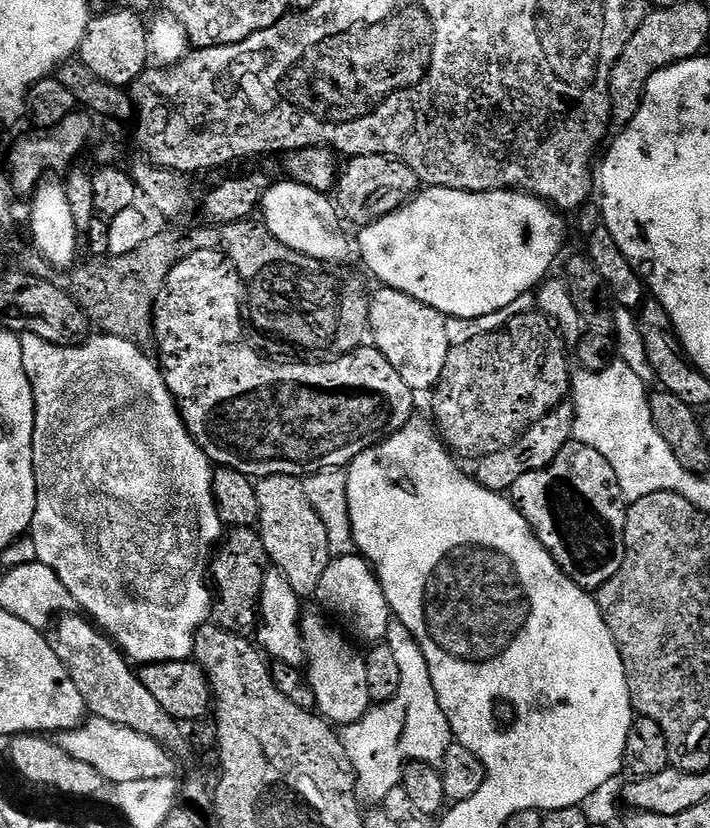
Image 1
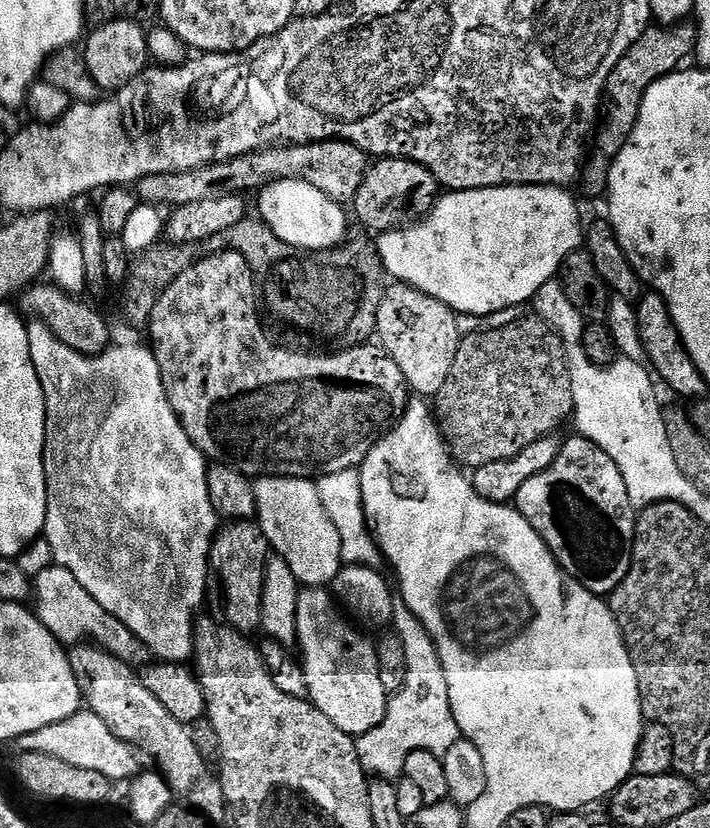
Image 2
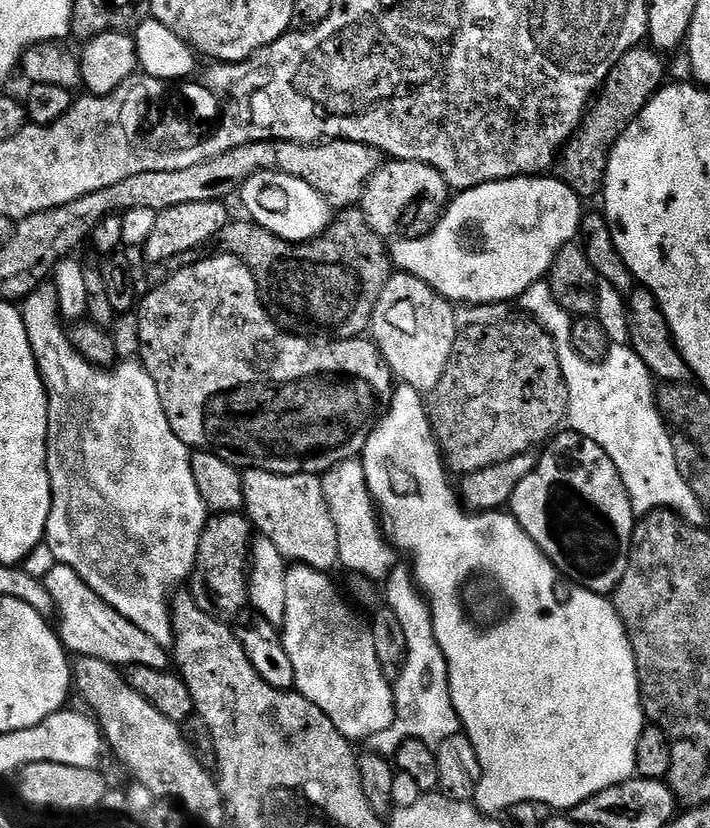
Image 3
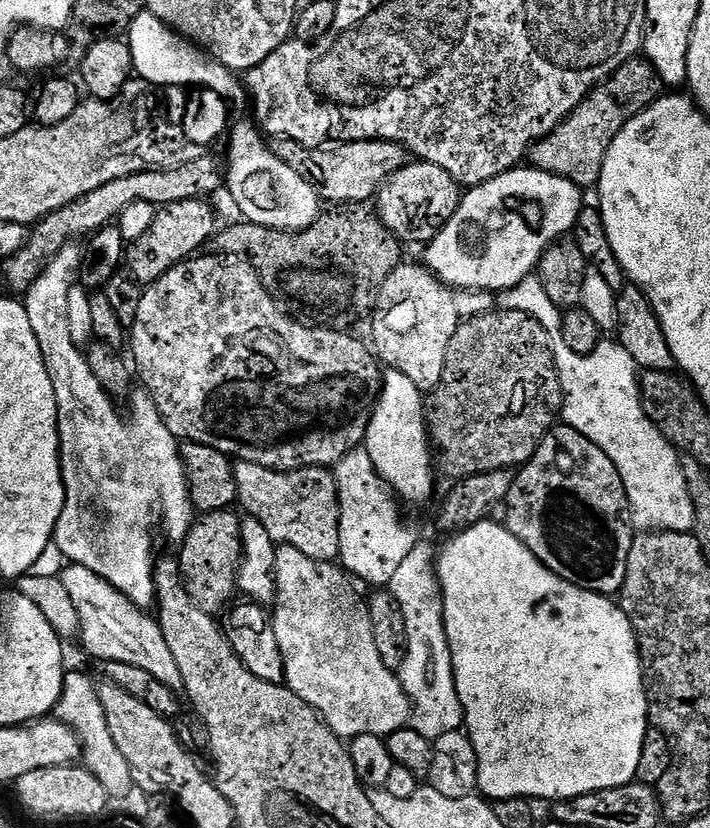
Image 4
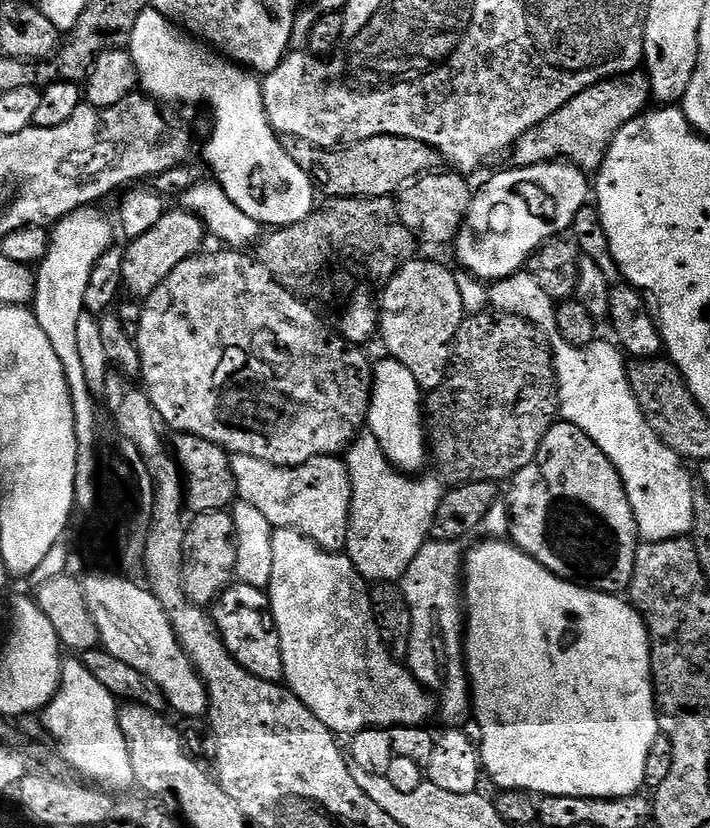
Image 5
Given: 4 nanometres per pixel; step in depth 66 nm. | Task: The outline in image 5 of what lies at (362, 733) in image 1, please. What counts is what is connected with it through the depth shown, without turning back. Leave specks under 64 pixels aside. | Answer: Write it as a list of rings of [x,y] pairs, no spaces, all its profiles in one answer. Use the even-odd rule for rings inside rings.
[[[429,542],[418,550],[402,577],[404,601],[408,603],[412,632],[409,634],[410,646],[406,657],[407,667],[413,676],[424,685],[429,693],[438,701],[438,716],[445,720],[448,728],[465,727],[464,723],[473,719],[472,690],[468,683],[468,670],[464,658],[464,630],[466,616],[462,611],[462,552],[461,545],[456,542]]]

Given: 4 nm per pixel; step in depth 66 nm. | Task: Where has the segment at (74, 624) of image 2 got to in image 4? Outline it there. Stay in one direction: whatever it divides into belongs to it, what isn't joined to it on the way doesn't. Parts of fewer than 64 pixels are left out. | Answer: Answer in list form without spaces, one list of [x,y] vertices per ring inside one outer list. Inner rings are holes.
[[[69,563],[63,570],[62,579],[78,610],[79,639],[84,640],[84,648],[90,655],[97,656],[100,662],[113,660],[130,662],[130,666],[142,666],[142,670],[154,674],[158,682],[166,682],[166,686],[177,690],[183,689],[182,674],[174,662],[174,654],[170,654],[170,646],[166,646],[160,621],[155,615],[130,602],[130,598],[110,586],[110,582],[98,578],[94,570],[86,570],[86,566]]]

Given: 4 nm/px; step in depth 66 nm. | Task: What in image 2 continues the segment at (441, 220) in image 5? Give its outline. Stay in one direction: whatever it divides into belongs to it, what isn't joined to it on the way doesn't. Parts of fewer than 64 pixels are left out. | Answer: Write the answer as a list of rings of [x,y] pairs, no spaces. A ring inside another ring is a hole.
[[[380,158],[360,178],[354,197],[356,216],[373,234],[390,232],[401,225],[408,226],[431,212],[438,199],[436,179],[422,165],[412,160]]]

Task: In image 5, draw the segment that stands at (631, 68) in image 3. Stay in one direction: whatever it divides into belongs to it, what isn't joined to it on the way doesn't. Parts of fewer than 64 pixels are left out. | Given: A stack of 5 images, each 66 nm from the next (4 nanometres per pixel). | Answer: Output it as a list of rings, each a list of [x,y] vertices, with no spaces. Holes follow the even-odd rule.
[[[643,70],[621,72],[597,84],[589,84],[574,98],[570,98],[562,110],[554,110],[550,118],[526,130],[526,134],[518,138],[518,142],[510,149],[511,163],[517,168],[525,168],[535,164],[567,162],[585,174],[595,174],[599,172],[618,130],[641,116],[651,100],[648,74]]]

